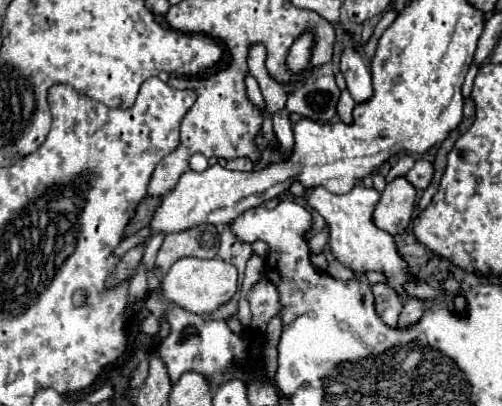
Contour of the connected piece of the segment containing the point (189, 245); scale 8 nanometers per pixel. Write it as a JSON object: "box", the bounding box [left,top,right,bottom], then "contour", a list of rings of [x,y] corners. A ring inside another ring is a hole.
{"box":[156,225,218,281],"contour":[[[198,225],[182,233],[170,233],[164,237],[164,243],[156,259],[156,277],[162,281],[172,263],[182,257],[200,257],[212,259],[218,255],[218,231],[214,225]]]}

